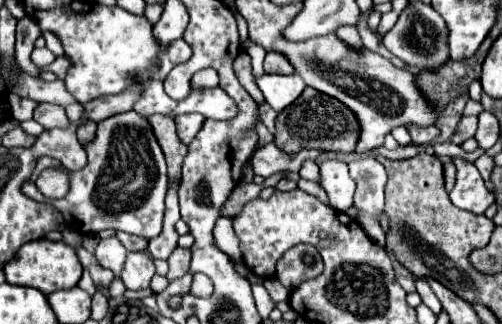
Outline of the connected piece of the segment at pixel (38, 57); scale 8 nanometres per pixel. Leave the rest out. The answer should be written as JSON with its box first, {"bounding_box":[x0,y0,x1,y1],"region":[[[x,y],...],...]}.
{"bounding_box":[32,48,56,68],"region":[[[34,48],[34,52],[32,52],[32,62],[40,68],[52,64],[54,60],[56,60],[56,56],[48,48]]]}

